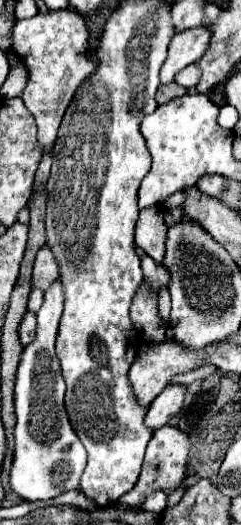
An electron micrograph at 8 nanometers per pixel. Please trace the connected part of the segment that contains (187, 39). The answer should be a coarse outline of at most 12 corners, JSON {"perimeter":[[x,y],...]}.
{"perimeter":[[204,25],[174,35],[160,69],[162,85],[208,49]]}

